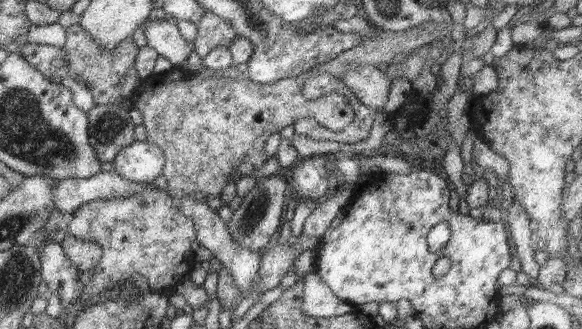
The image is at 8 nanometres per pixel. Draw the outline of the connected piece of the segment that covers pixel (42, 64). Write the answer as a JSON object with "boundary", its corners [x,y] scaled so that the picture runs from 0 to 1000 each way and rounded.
{"boundary":[[[134,73],[113,85],[113,131],[105,143],[48,128],[34,155],[40,176],[62,207],[77,237],[89,231],[105,234],[119,228],[127,240],[127,225],[144,243],[146,261],[158,280],[167,319],[204,319],[208,277],[204,246],[215,237],[218,213],[229,207],[239,137],[223,109],[206,128],[198,146],[180,152],[151,97],[146,97]]]}

